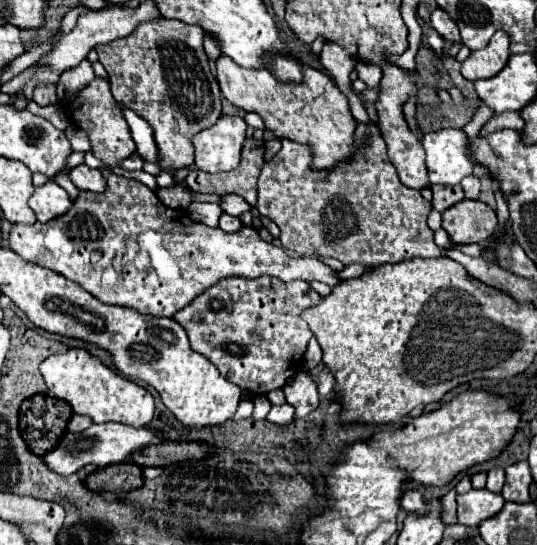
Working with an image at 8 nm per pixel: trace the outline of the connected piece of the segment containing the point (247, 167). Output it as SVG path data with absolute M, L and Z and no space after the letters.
M247 140L241 152L241 164L237 170L231 172L219 172L219 174L207 174L203 170L193 168L185 184L195 192L211 192L211 194L237 194L245 198L251 206L257 202L257 178L261 174L263 166L263 152L265 146L259 140Z

